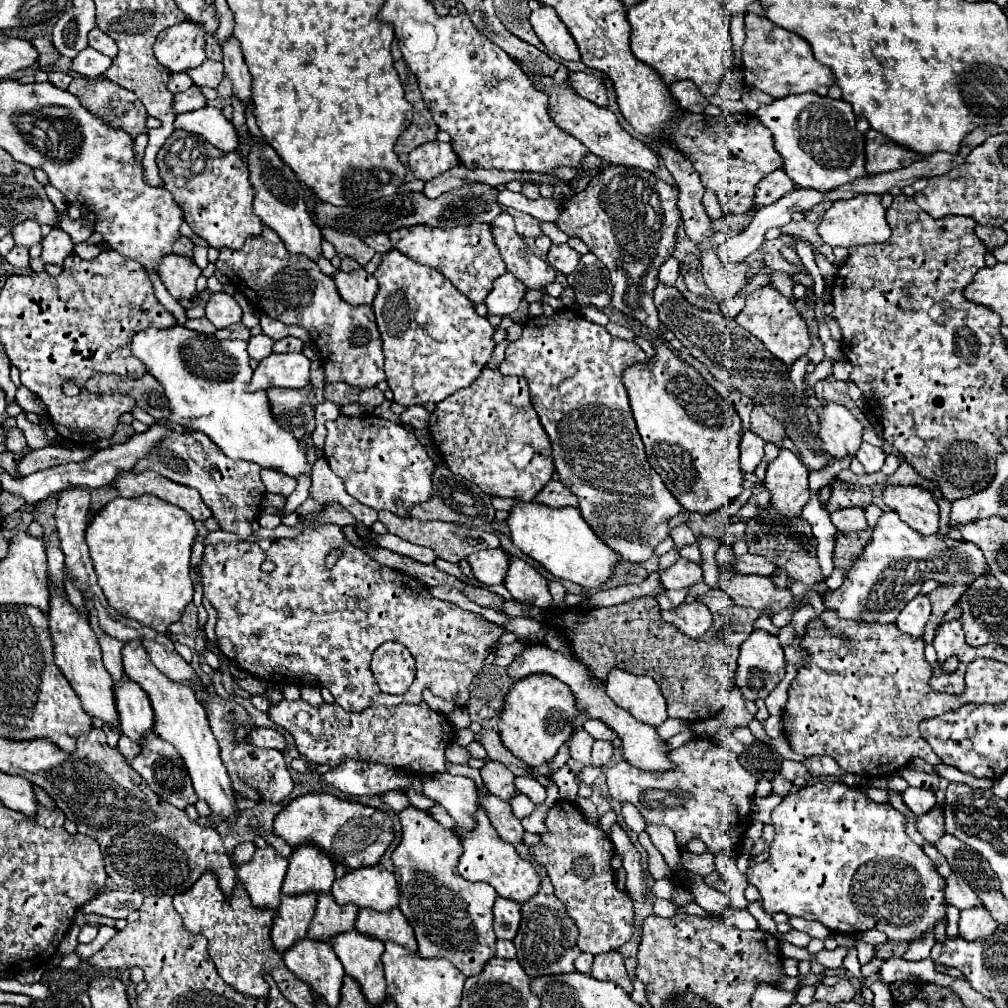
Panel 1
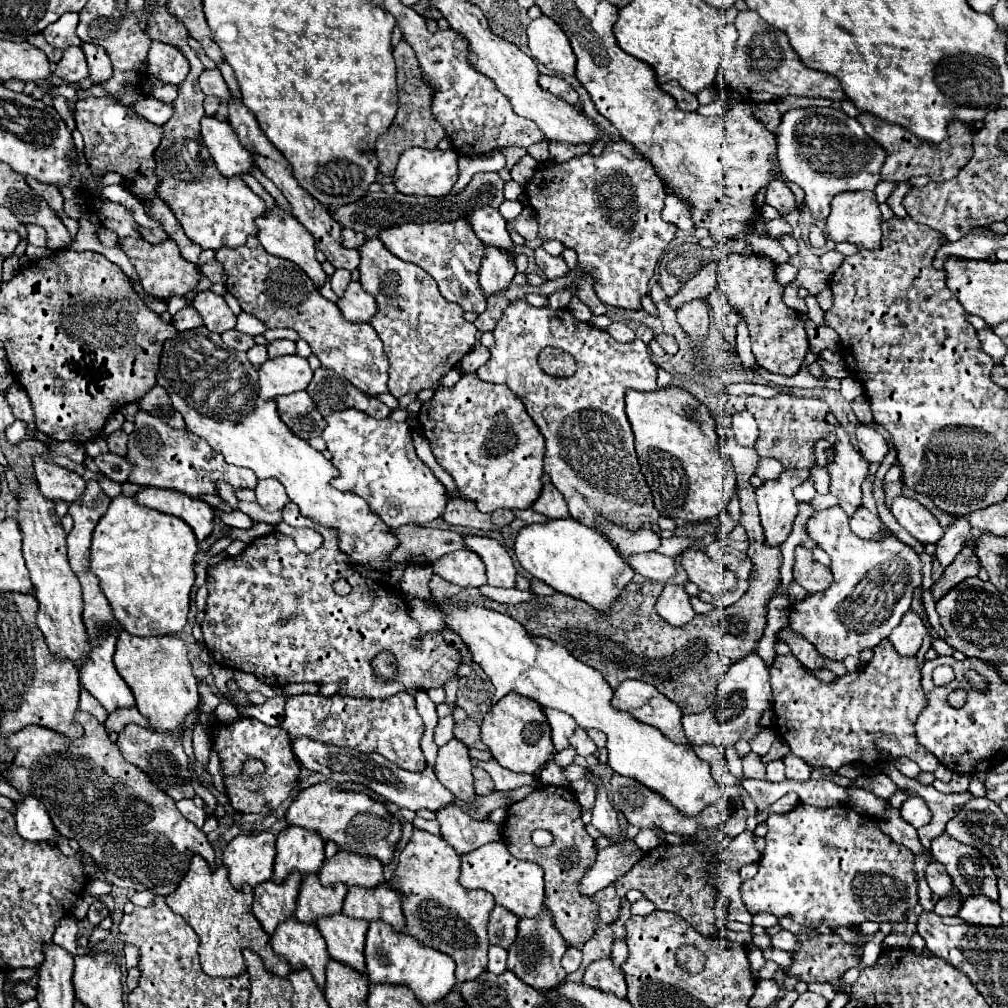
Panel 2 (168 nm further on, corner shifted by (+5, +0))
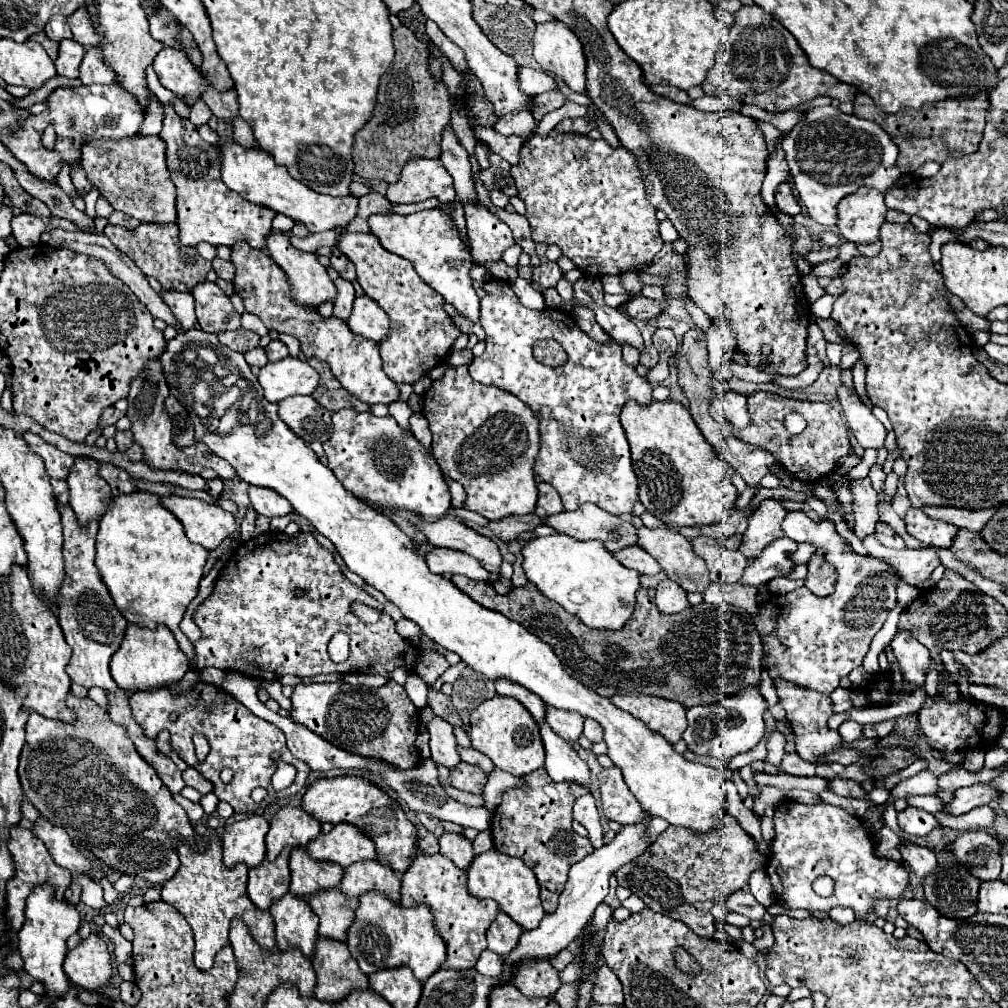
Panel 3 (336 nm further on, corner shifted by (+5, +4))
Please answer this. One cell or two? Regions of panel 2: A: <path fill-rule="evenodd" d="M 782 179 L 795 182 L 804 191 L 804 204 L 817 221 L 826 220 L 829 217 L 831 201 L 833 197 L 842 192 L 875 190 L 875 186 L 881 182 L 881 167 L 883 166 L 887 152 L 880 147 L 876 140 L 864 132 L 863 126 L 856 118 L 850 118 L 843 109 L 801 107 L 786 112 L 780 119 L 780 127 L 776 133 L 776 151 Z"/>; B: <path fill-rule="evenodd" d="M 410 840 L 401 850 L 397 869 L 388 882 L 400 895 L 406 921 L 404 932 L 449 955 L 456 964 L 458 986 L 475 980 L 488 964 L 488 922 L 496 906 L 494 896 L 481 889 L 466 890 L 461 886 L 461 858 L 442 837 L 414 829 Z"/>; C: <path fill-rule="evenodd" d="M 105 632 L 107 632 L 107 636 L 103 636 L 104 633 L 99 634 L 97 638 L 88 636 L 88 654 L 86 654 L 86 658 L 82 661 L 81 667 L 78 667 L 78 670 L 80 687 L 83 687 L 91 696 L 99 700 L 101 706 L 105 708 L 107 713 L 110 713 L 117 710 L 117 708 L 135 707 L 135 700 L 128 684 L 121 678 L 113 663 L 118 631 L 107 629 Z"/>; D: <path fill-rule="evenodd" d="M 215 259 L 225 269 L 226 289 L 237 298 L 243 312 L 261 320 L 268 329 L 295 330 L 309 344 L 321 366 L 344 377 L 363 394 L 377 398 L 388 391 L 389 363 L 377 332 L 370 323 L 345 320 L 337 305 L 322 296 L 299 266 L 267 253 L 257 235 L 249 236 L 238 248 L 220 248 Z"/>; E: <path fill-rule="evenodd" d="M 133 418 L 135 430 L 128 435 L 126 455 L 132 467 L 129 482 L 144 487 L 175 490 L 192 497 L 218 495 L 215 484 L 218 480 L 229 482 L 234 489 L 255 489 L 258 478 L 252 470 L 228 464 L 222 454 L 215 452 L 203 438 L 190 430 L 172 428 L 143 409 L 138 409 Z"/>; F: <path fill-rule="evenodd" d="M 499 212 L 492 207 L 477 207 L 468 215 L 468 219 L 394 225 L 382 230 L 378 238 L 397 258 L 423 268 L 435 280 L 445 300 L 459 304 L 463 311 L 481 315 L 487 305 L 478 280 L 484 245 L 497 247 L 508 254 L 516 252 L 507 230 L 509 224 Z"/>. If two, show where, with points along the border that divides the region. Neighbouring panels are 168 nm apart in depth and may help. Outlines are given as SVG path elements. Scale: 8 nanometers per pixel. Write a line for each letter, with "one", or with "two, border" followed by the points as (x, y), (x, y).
A: one
B: one
C: one
D: one
E: one
F: two, border (468, 218), (472, 231), (484, 244)

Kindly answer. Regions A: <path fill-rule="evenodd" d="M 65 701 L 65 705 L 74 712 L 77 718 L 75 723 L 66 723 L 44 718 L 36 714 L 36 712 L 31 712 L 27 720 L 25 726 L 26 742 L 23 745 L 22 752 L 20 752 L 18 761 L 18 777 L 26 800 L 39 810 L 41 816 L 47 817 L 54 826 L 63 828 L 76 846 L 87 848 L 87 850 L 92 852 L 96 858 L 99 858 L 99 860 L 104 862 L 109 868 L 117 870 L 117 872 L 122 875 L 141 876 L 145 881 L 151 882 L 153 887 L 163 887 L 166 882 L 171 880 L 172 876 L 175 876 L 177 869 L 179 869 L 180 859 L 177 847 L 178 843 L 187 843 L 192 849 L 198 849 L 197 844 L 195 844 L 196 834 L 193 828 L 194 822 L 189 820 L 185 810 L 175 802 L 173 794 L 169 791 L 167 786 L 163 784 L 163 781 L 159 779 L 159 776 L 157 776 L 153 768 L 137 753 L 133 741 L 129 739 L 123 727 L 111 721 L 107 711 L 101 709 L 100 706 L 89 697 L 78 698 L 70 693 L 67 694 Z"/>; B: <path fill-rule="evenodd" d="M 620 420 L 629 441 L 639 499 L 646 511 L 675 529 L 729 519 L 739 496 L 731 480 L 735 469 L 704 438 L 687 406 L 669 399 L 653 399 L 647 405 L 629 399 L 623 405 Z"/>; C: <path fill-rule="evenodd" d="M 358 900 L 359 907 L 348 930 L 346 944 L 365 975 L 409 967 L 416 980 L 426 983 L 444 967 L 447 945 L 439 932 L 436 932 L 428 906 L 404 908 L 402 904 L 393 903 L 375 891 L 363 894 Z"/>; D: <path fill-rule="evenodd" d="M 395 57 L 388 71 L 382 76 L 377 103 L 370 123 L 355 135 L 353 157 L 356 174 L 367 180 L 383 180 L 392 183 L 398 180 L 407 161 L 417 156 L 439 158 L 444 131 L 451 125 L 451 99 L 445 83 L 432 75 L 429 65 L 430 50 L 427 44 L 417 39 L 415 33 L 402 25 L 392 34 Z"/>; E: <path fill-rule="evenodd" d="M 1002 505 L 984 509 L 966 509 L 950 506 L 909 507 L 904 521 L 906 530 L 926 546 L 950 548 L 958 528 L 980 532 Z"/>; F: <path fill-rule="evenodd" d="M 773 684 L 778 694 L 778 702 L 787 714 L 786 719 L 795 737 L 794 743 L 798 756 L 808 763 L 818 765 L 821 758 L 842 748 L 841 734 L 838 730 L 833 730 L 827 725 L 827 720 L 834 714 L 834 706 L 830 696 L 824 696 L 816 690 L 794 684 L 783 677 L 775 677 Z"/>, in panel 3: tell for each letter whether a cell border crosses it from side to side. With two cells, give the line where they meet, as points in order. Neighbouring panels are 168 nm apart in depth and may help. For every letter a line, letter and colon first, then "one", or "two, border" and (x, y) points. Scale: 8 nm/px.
A: one
B: one
C: one
D: one
E: two, border (921, 509), (930, 517), (952, 523), (958, 527)
F: one

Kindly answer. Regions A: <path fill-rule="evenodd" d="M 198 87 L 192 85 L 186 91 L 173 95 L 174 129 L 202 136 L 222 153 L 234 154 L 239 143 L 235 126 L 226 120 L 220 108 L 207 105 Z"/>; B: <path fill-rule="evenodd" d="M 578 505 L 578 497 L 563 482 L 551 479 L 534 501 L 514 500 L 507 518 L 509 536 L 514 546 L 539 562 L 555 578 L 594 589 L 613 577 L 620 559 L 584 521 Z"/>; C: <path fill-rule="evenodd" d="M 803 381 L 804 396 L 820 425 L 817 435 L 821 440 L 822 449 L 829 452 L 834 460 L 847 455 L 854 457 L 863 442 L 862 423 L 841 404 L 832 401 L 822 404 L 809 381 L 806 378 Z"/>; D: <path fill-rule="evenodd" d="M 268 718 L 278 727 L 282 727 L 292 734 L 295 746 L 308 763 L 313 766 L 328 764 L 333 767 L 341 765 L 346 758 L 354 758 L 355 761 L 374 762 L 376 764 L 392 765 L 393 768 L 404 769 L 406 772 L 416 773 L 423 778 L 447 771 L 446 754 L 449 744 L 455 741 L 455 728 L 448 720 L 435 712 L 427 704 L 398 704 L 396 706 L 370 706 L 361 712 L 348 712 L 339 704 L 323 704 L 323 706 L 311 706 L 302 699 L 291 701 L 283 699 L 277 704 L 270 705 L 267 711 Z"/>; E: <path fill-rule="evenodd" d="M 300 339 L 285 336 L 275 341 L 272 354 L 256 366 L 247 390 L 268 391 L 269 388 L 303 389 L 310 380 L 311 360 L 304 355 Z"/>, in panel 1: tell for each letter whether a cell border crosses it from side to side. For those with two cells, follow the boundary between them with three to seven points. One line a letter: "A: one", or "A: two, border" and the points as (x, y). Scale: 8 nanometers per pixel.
A: two, border (207, 105), (191, 109), (176, 115)
B: two, border (534, 501), (552, 507), (568, 505), (576, 507)
C: one
D: one
E: two, border (273, 352), (288, 352), (302, 352)

